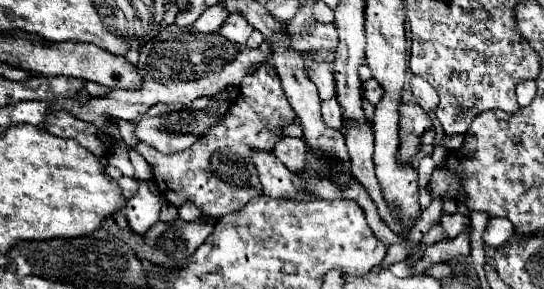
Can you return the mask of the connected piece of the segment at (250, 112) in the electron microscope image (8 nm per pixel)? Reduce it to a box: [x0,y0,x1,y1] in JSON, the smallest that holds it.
[134,64,296,218]

